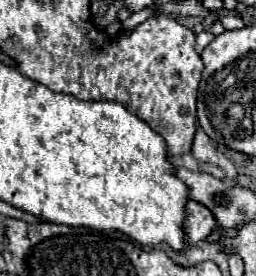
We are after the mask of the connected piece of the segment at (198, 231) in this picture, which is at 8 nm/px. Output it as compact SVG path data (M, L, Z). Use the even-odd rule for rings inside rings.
M190 200L188 202L188 222L186 222L188 244L196 244L196 242L208 238L214 228L216 228L216 218L214 218L212 210L200 202Z

